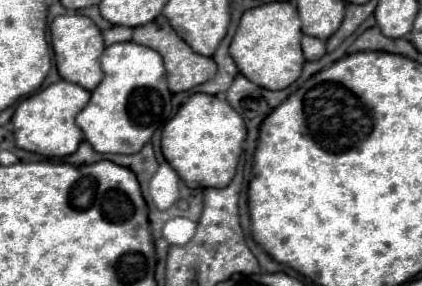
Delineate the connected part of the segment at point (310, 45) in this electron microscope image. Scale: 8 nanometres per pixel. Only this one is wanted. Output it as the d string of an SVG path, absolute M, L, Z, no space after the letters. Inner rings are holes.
M303 35L301 47L303 47L303 55L307 61L319 61L325 55L325 41L323 39Z

